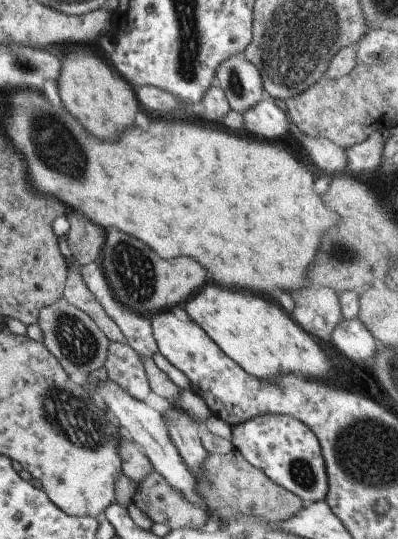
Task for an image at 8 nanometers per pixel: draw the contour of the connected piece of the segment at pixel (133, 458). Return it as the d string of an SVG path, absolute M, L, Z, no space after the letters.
M128 436L121 438L121 442L117 444L117 456L121 462L122 474L125 474L133 482L140 483L146 475L154 470L141 448Z

